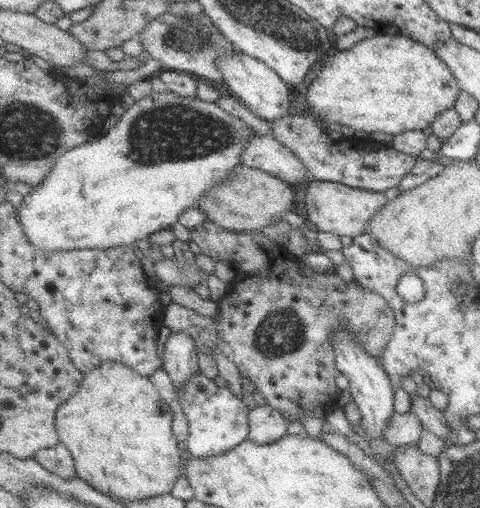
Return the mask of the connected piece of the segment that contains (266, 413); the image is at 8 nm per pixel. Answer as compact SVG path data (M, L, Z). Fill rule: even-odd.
M269 404L250 410L249 439L257 444L273 444L294 431L294 422Z

